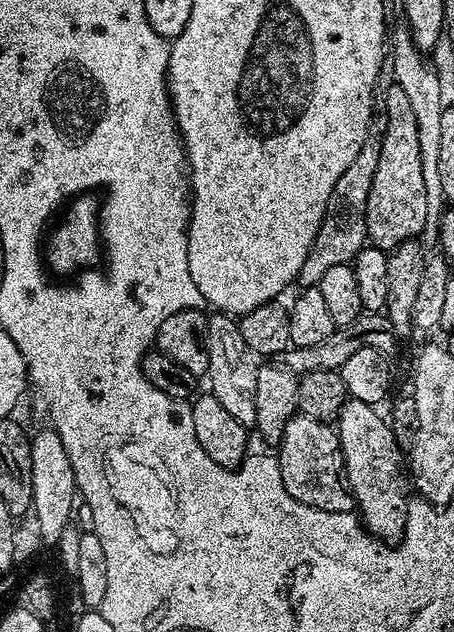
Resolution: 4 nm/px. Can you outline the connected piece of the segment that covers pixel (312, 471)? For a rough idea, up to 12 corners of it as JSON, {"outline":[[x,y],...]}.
{"outline":[[295,414],[276,445],[284,490],[316,510],[355,507],[338,433]]}

